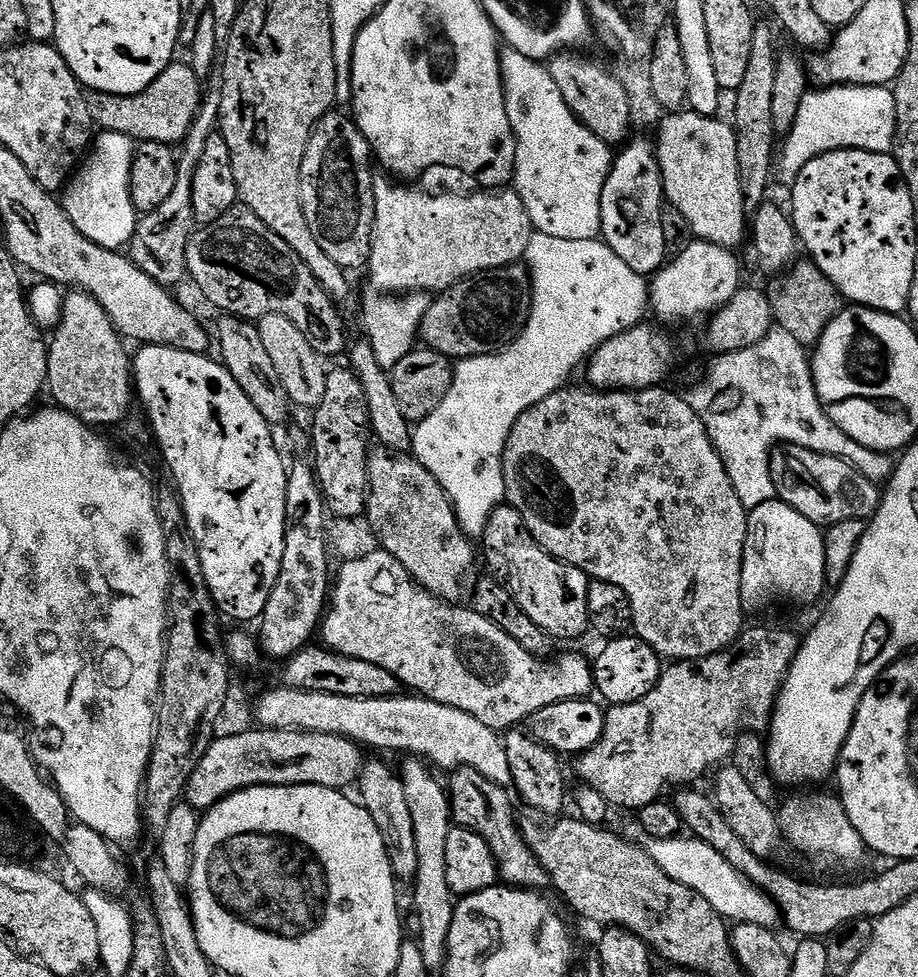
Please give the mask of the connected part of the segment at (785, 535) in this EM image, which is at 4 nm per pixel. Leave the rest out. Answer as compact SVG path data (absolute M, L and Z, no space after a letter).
M779 498L766 501L748 513L746 546L742 554L742 606L745 613L764 612L775 604L812 604L826 592L824 532L810 518L798 514Z

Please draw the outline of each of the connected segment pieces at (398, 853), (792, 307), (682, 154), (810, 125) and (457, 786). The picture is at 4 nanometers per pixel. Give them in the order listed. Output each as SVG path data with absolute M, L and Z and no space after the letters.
M369 759L360 772L359 788L359 803L363 804L370 818L374 818L374 826L378 826L382 842L386 842L390 866L397 881L415 881L418 870L418 842L414 840L414 822L410 819L410 806L406 802L406 790L399 775L393 769L391 772L382 761Z
M808 258L797 259L787 272L780 273L769 284L772 285L767 285L766 291L775 327L792 335L806 350L820 341L826 326L834 322L846 304L838 286L834 286L834 282L830 282L830 278L826 278L819 266Z
M681 110L663 117L660 133L654 136L656 157L664 183L664 198L690 222L693 237L723 248L739 249L746 240L746 215L743 210L742 178L738 162L736 129L726 119L703 116L691 110Z
M837 86L809 91L802 98L802 106L798 106L798 114L783 137L778 152L778 180L780 178L784 186L790 186L798 174L802 174L806 162L834 150L853 148L891 153L895 133L896 107L891 87Z
M457 768L451 776L452 781L446 784L446 792L450 797L452 819L459 827L468 828L474 834L486 838L486 846L490 846L496 859L500 880L514 888L547 889L550 884L548 875L524 841L524 835L520 833L518 815L516 816L515 810L512 809L513 797L509 789L503 784L495 784L488 778L482 778L482 774L469 768Z

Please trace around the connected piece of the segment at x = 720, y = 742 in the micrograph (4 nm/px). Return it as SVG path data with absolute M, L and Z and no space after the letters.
M752 628L744 631L729 648L701 660L678 660L660 673L660 681L638 702L613 704L604 713L602 738L575 761L583 783L602 794L609 805L639 810L661 799L667 788L680 790L695 785L707 768L715 769L731 757L738 738L747 732L769 731L776 700L800 649L801 637L788 628Z

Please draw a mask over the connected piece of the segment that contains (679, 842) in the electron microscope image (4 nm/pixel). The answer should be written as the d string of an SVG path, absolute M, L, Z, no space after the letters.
M695 838L684 839L653 840L647 845L654 862L658 862L658 866L662 866L674 882L682 882L682 886L690 886L690 890L702 894L702 898L706 898L706 902L710 902L710 906L714 906L714 910L718 910L718 914L733 925L753 924L775 929L781 923L779 906L741 872L734 870L734 866L730 866L730 862L726 862L714 846Z

